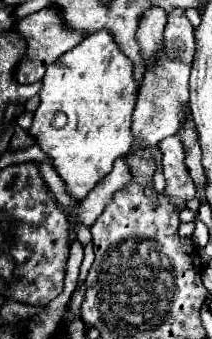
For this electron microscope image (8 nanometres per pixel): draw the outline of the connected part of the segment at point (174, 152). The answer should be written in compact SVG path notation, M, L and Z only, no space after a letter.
M172 135L170 139L164 139L164 143L160 143L160 151L164 155L162 167L166 175L164 195L174 201L194 199L196 187L194 187L194 181L190 179L190 173L186 171L180 139L176 135Z

